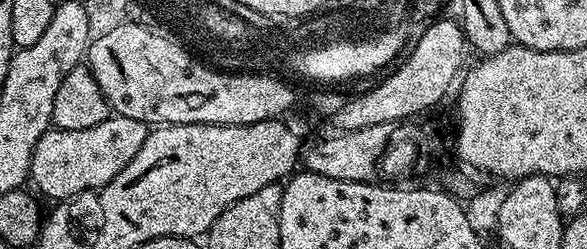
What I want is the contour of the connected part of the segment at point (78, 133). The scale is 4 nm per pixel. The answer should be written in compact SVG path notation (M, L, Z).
M115 114L84 130L49 127L42 138L38 138L38 146L34 146L31 183L36 183L35 191L41 197L49 196L52 202L69 200L83 192L104 188L112 181L114 174L118 174L118 170L122 170L122 166L126 166L138 150L142 150L142 142L146 142L149 131L149 125L138 122L138 118Z

